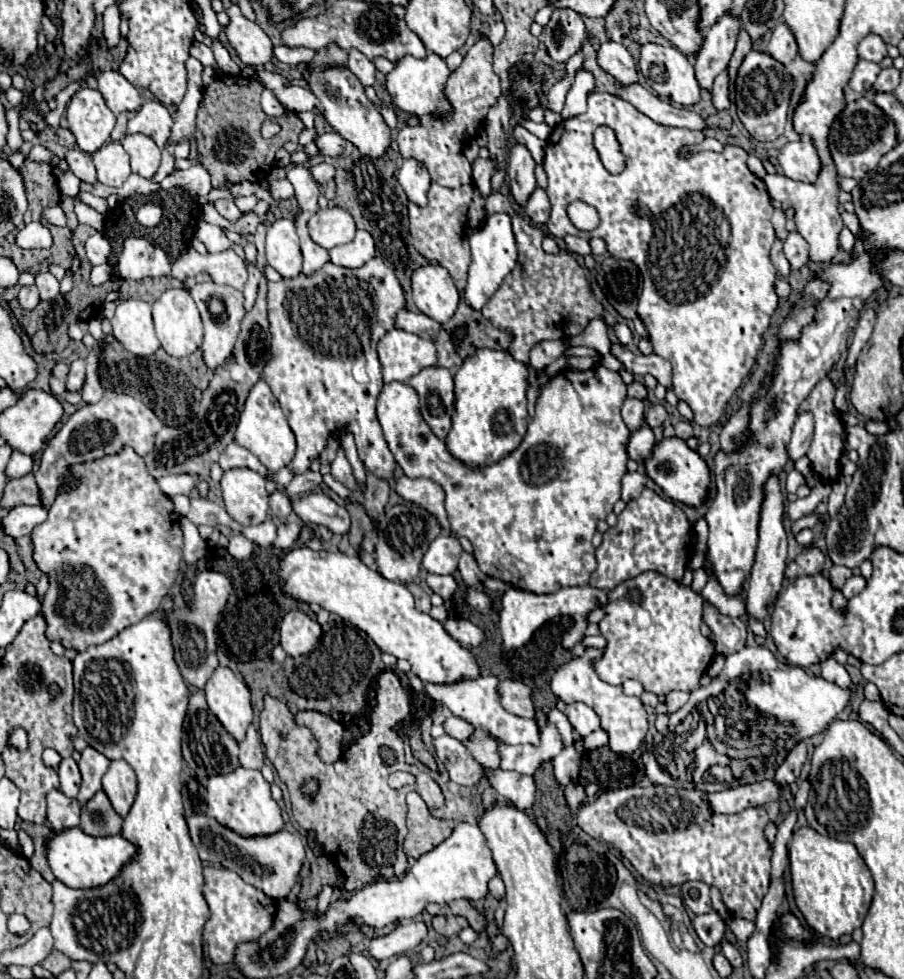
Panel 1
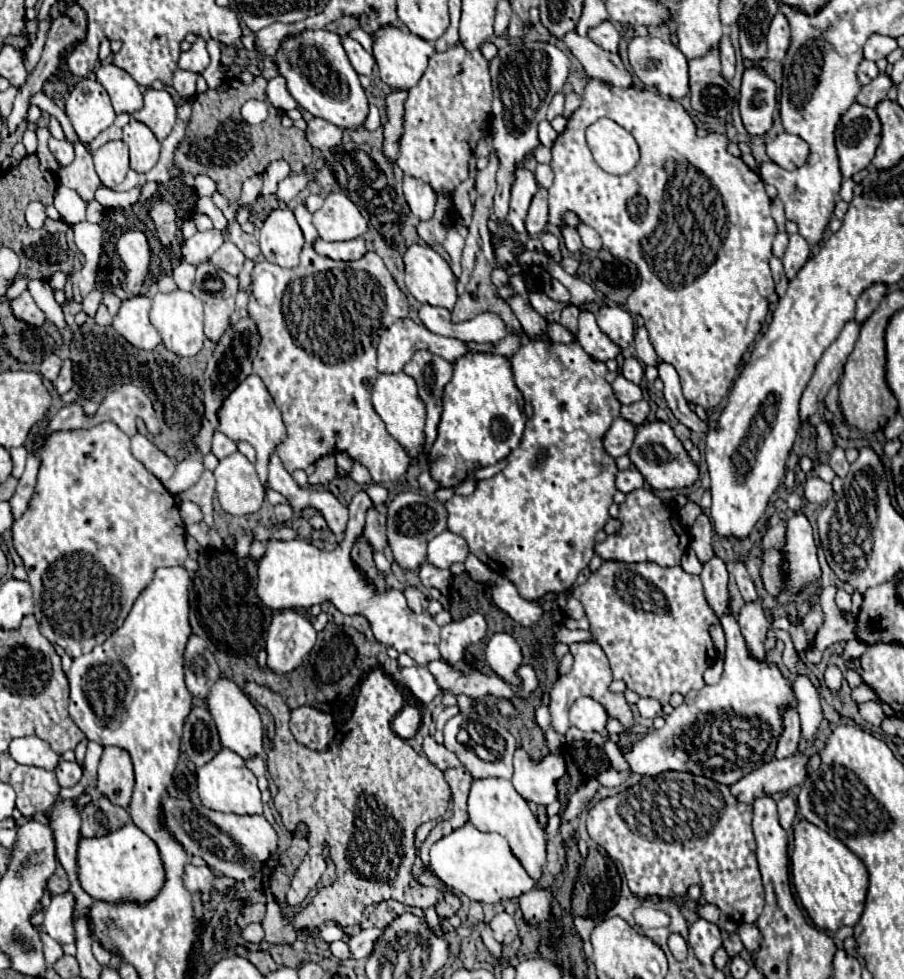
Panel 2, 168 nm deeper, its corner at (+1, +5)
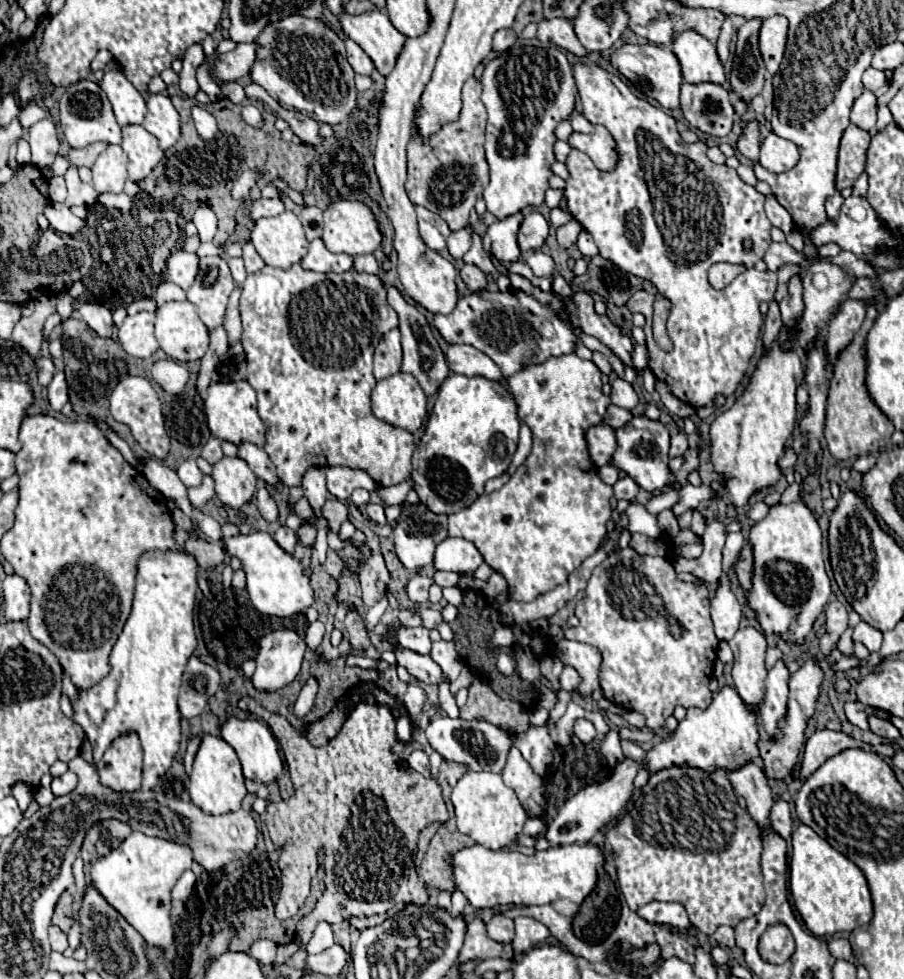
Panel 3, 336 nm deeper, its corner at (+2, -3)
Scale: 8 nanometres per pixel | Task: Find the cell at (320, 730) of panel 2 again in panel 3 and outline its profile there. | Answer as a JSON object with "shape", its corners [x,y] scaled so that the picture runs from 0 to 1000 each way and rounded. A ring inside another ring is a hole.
{"shape":[[[344,692],[344,694],[340,694],[340,698],[337,698],[337,702],[333,704],[333,708],[331,708],[331,712],[329,712],[329,718],[326,718],[326,722],[324,722],[324,726],[326,726],[326,730],[329,730],[331,734],[337,732],[340,726],[346,722],[348,708],[351,708],[351,696]]]}

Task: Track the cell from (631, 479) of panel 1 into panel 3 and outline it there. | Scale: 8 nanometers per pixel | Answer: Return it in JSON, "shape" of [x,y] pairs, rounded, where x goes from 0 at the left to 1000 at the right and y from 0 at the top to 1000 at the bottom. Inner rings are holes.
{"shape":[[[687,487],[680,495],[680,510],[694,510],[694,512],[700,512],[707,504],[707,495],[698,489],[698,487]]]}

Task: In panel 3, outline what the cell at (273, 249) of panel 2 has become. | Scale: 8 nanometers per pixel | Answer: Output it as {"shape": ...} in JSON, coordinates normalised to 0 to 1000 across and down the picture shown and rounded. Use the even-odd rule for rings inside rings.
{"shape":[[[322,216],[287,224],[278,236],[278,248],[289,265],[306,275],[320,275],[324,269],[331,269],[342,252],[333,226]]]}

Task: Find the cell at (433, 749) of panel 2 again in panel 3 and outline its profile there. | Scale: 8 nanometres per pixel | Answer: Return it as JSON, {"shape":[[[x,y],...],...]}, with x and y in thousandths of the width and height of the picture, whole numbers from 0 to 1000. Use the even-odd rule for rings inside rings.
{"shape":[[[457,767],[450,775],[450,781],[457,783],[468,794],[477,794],[477,781],[475,781],[475,773],[470,771],[470,767]]]}

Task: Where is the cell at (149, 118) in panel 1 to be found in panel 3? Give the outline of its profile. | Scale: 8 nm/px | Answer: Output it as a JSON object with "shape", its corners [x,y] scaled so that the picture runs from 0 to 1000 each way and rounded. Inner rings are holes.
{"shape":[[[167,97],[163,103],[163,117],[156,126],[167,138],[174,140],[176,150],[183,154],[198,142],[198,115],[185,97]]]}

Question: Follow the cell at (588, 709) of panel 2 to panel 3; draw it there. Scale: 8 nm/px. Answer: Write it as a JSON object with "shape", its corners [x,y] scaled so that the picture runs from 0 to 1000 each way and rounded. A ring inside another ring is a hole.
{"shape":[[[638,734],[636,736],[636,751],[645,759],[649,759],[649,757],[654,757],[654,755],[660,753],[660,747],[658,747],[658,743],[656,743],[656,739],[652,734]]]}

